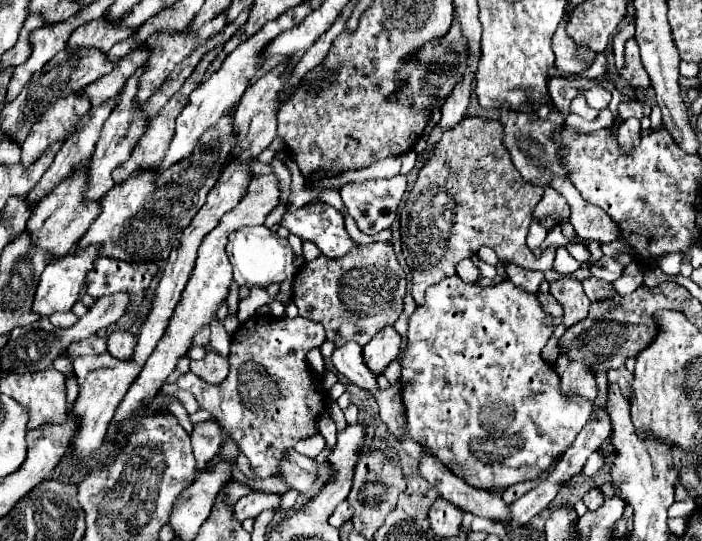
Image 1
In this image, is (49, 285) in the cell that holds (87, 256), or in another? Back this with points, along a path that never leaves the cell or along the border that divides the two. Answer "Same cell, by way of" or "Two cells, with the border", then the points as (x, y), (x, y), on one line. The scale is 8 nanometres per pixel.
Same cell, by way of (60, 280)

